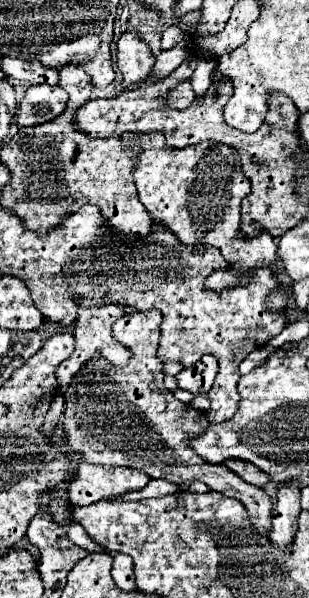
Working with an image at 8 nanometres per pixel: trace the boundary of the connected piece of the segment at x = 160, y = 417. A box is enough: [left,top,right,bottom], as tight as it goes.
[62,308,272,536]

